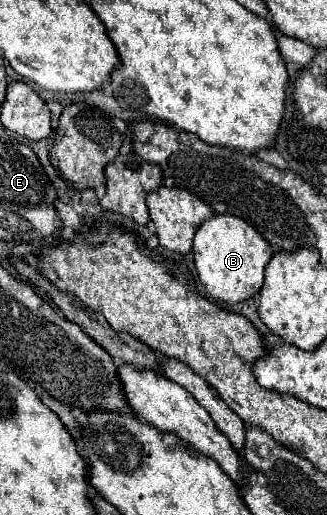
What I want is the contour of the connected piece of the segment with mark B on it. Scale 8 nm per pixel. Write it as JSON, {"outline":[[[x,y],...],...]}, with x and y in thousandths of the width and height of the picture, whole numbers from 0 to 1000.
{"outline":[[[654,417],[624,429],[599,449],[587,491],[630,573],[691,592],[771,581],[801,561],[807,522],[838,495],[826,472],[771,437],[716,417]]]}

